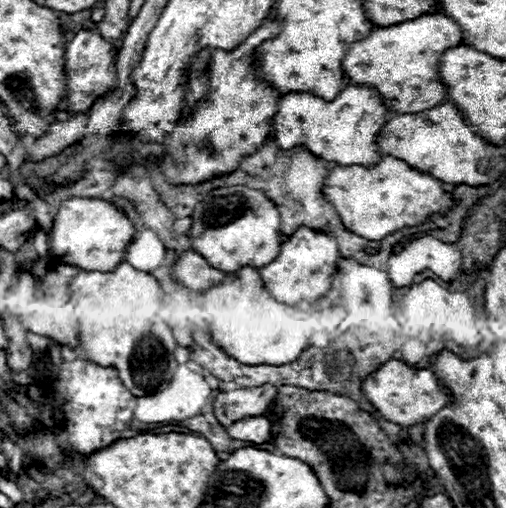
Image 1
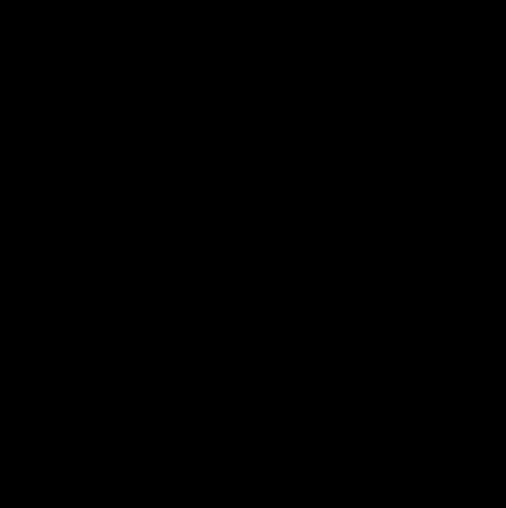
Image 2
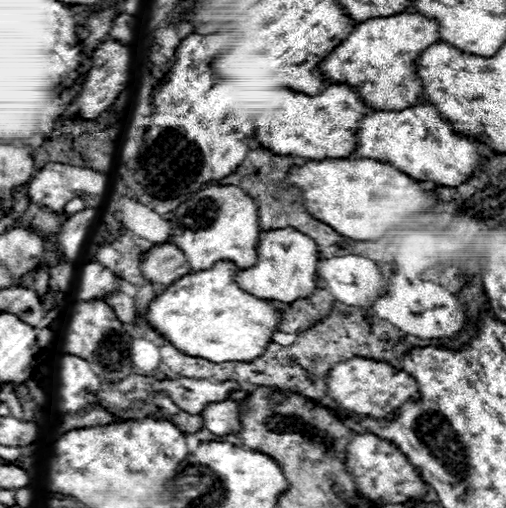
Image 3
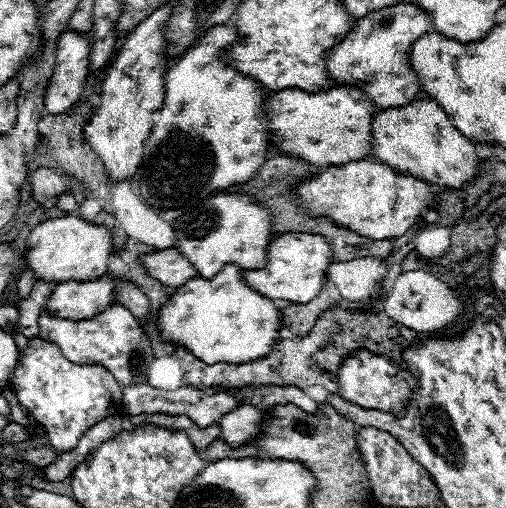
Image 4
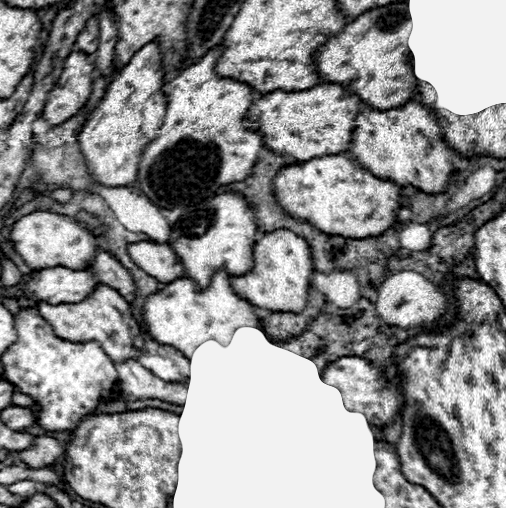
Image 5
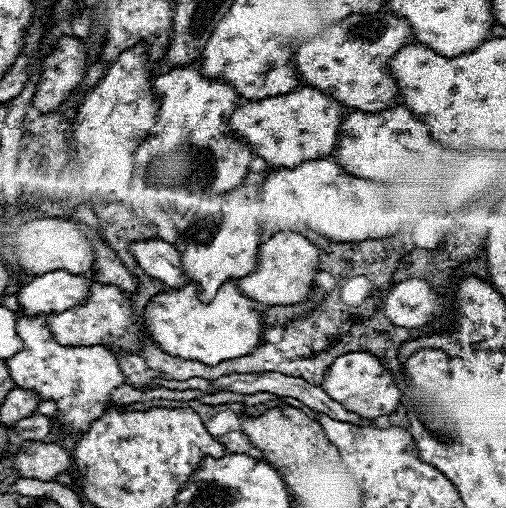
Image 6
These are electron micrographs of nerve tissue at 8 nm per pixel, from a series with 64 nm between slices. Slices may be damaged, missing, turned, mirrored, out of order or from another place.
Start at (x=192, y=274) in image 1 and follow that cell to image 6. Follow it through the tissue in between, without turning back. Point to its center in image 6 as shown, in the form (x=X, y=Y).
(x=162, y=261)

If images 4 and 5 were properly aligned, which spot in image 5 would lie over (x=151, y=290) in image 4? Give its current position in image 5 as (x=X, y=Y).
(x=148, y=283)

